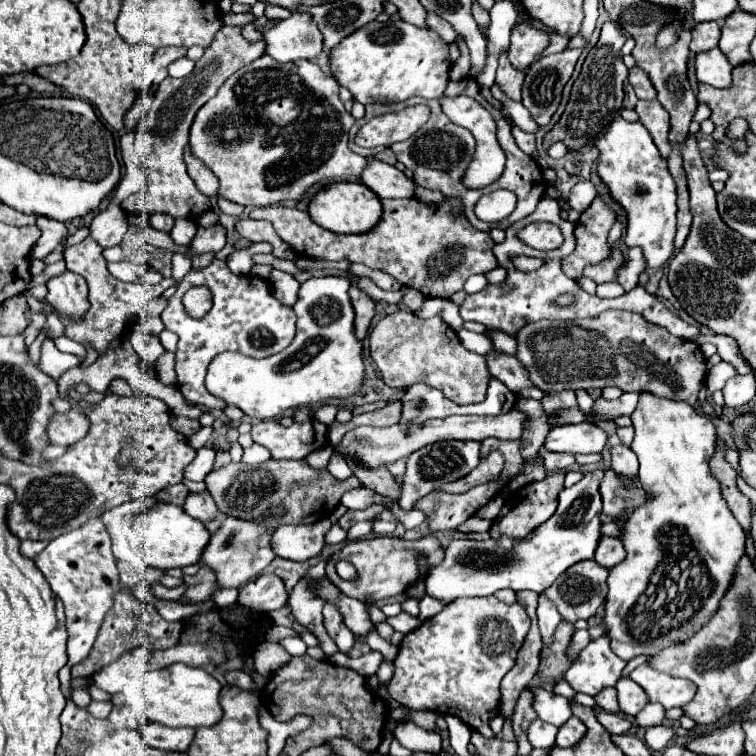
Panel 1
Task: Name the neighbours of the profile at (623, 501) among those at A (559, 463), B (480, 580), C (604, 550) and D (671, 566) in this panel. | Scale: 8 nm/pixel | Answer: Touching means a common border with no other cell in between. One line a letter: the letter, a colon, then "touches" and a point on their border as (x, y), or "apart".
A: apart
B: touches (600, 492)
C: apart
D: touches (647, 495)

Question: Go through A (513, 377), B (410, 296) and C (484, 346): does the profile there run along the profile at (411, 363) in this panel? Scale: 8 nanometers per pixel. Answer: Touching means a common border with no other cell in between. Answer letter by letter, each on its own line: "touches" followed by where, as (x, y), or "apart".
A: touches (486, 366)
B: touches (409, 309)
C: touches (466, 346)

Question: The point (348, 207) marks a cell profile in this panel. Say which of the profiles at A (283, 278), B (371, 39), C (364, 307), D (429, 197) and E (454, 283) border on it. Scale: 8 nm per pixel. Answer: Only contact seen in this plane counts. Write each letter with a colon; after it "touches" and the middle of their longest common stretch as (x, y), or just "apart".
A: apart
B: apart
C: apart
D: apart
E: touches (346, 233)

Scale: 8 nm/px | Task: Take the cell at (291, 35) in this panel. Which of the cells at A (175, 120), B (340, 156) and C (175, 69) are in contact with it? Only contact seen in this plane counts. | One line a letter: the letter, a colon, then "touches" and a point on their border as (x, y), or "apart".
A: touches (265, 44)
B: touches (287, 61)
C: apart

